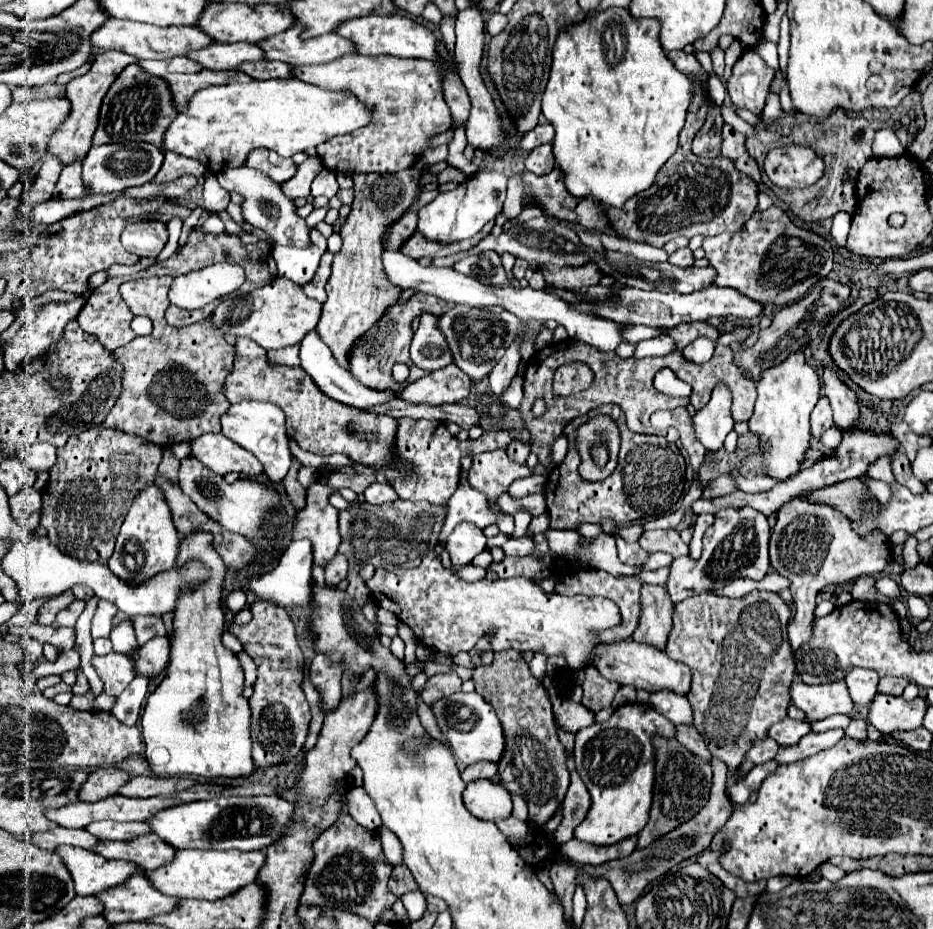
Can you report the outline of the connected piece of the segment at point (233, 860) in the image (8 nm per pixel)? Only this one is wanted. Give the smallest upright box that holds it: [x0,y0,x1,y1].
[146,849,266,901]

